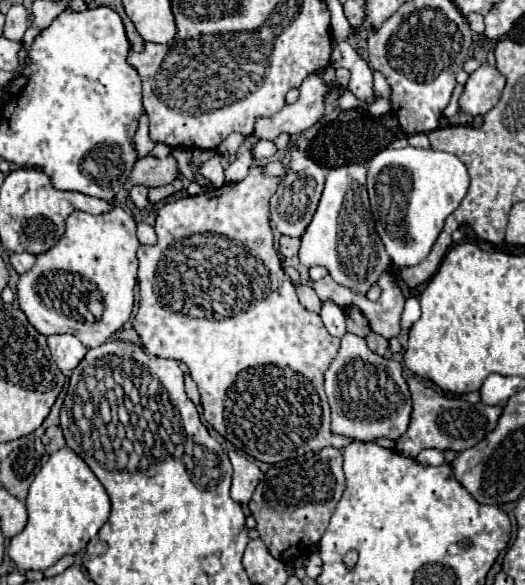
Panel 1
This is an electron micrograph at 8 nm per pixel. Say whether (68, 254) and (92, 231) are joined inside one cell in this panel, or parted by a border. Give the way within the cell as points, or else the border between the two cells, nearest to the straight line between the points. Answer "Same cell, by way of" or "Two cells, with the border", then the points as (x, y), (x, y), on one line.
Same cell, by way of (81, 239)

